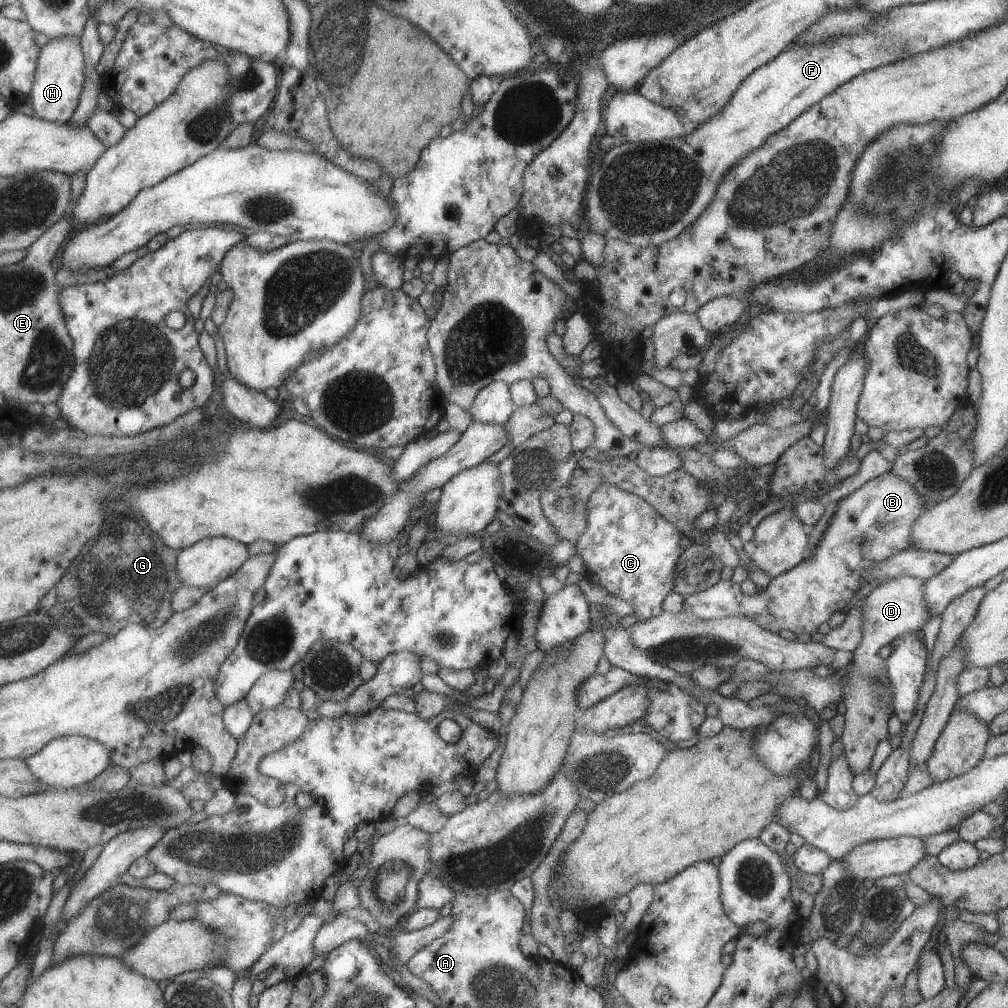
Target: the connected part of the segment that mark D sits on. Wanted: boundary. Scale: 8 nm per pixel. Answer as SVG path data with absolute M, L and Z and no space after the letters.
M900 576L886 580L877 588L871 590L860 605L862 608L862 639L859 646L852 652L853 661L860 672L874 679L879 677L886 687L886 673L883 659L879 657L878 650L884 644L890 644L897 635L907 631L919 631L930 618L928 606L925 604L924 586L926 580L917 577Z

